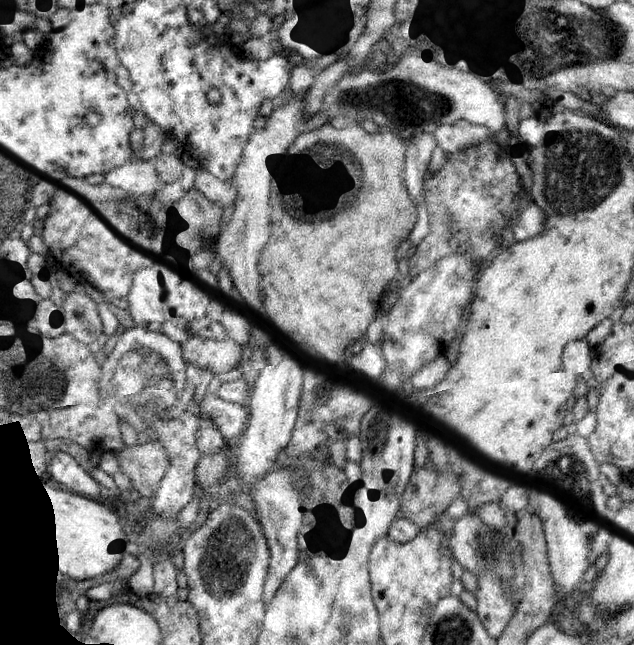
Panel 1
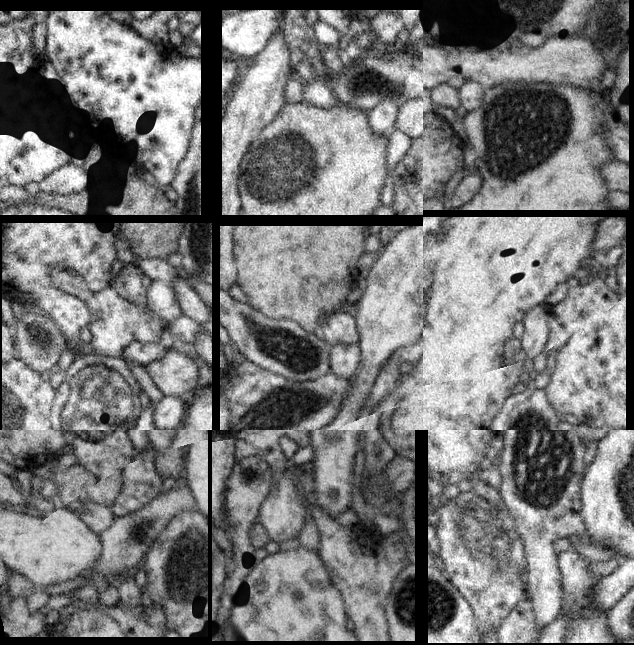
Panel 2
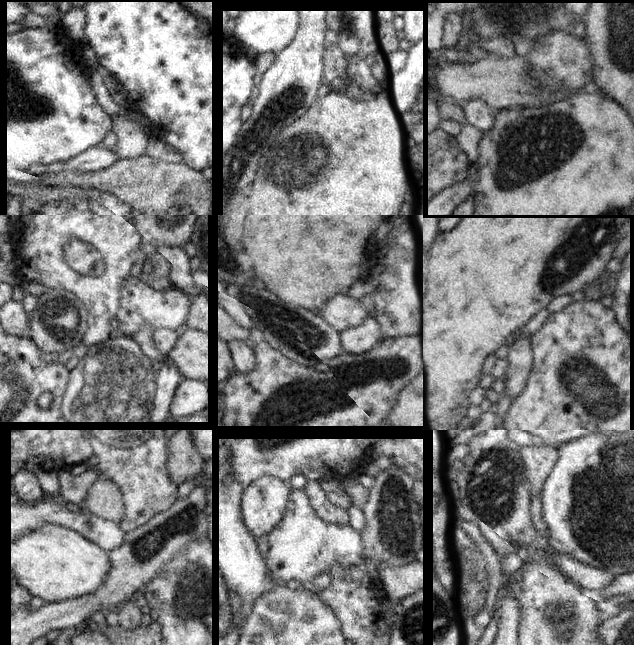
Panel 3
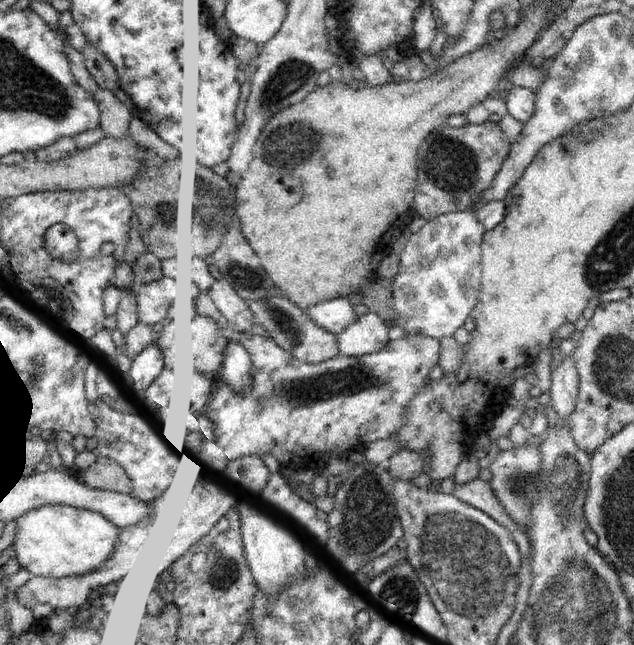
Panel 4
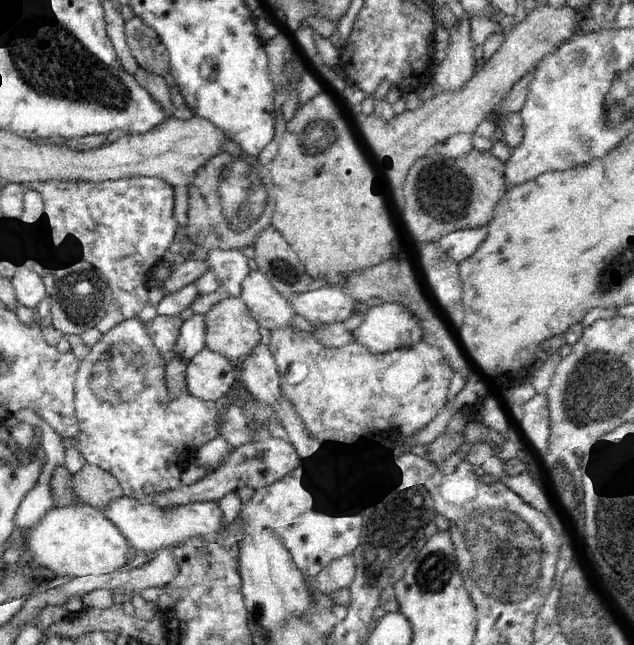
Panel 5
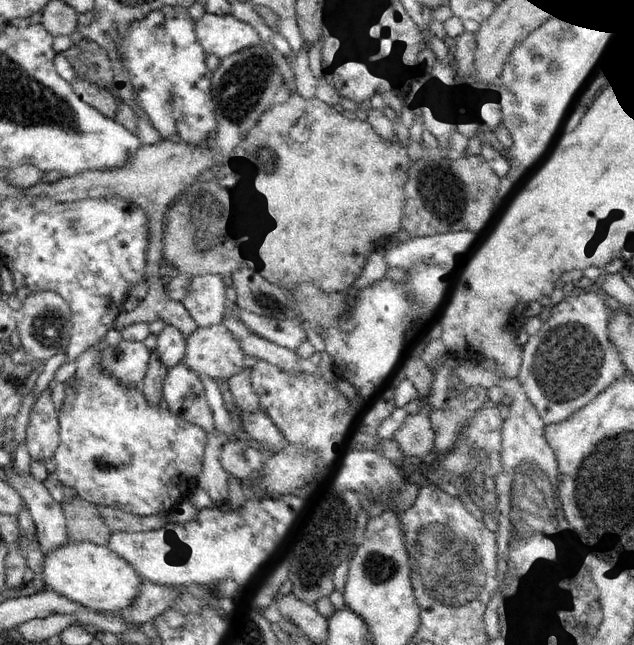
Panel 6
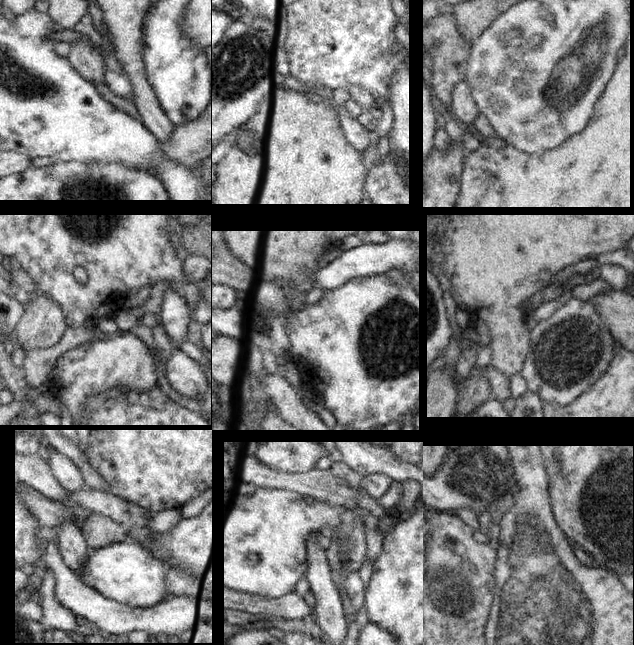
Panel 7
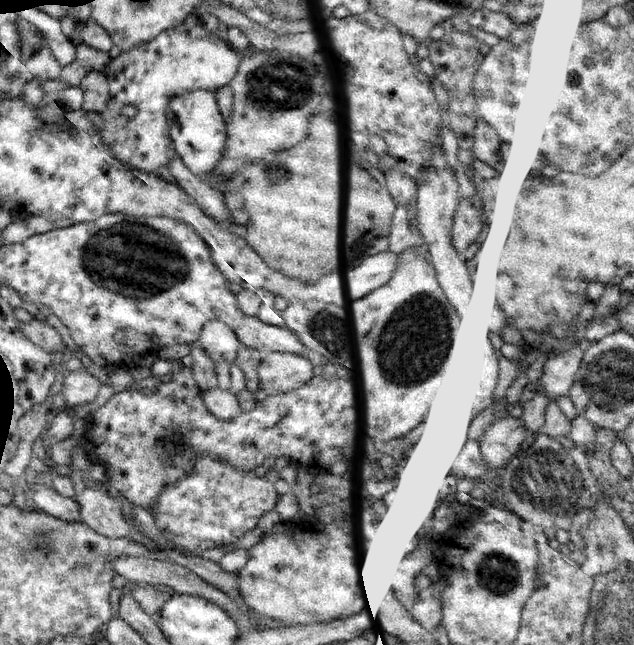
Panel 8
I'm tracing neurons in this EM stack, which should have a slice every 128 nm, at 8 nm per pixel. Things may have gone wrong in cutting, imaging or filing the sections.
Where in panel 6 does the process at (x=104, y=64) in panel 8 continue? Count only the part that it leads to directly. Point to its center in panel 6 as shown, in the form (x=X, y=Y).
(x=62, y=19)

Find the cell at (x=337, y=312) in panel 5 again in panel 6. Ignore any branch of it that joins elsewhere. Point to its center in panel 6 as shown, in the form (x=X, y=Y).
(x=290, y=334)

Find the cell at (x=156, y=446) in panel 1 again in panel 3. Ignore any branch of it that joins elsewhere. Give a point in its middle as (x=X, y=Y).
(x=106, y=499)

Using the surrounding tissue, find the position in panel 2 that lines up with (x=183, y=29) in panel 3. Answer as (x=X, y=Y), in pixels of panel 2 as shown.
(x=135, y=48)

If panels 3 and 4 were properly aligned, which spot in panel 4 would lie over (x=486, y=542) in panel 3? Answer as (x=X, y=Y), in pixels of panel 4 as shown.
(x=504, y=535)

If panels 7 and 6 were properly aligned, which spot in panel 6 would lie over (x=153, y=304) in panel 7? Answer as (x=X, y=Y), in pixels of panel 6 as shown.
(x=148, y=311)

